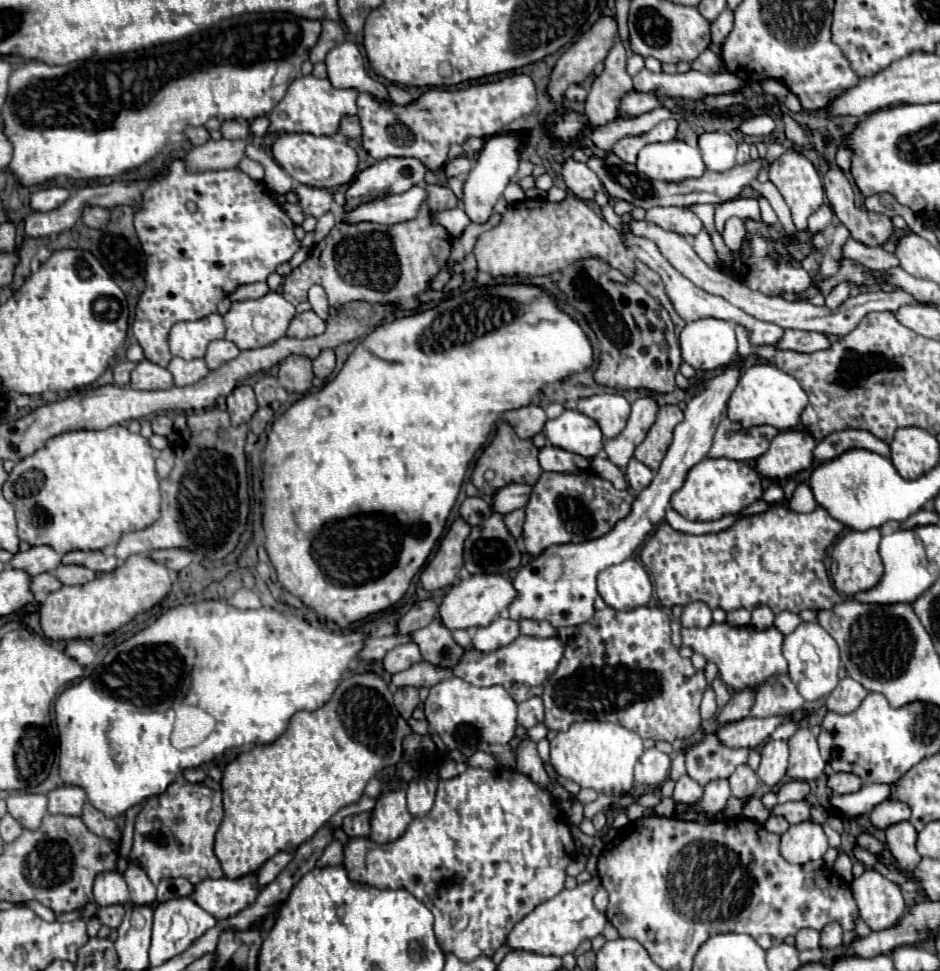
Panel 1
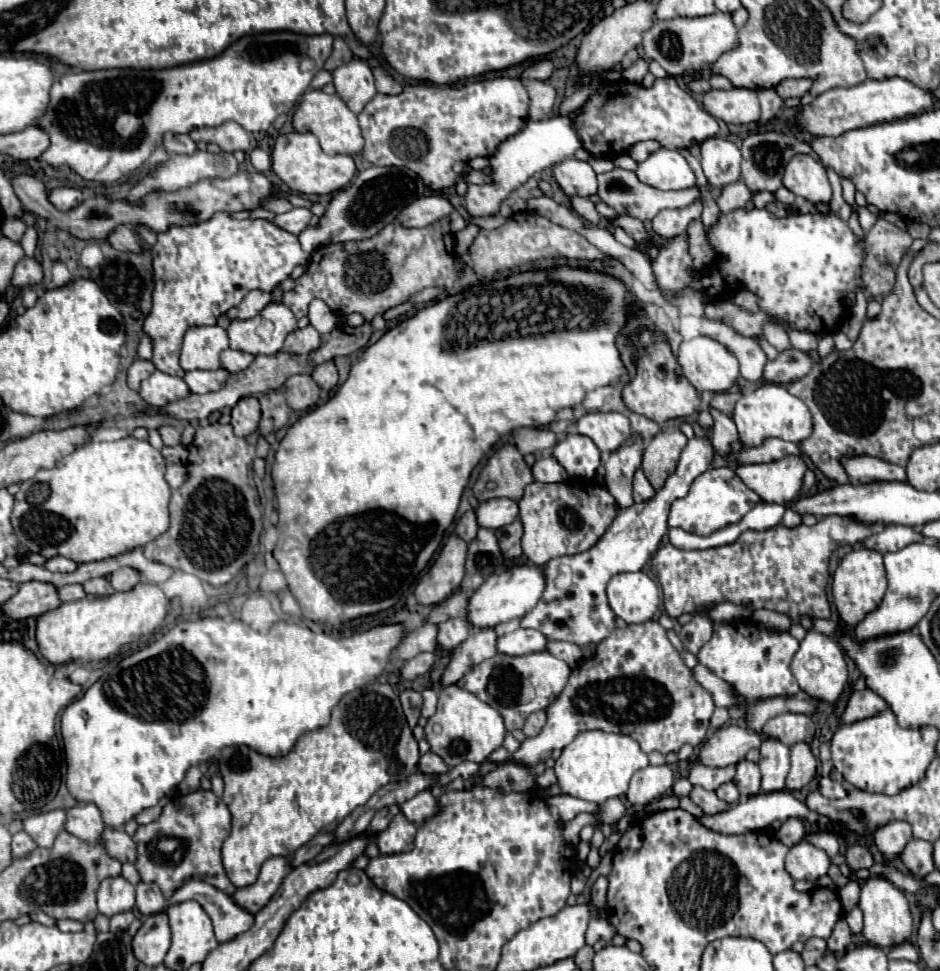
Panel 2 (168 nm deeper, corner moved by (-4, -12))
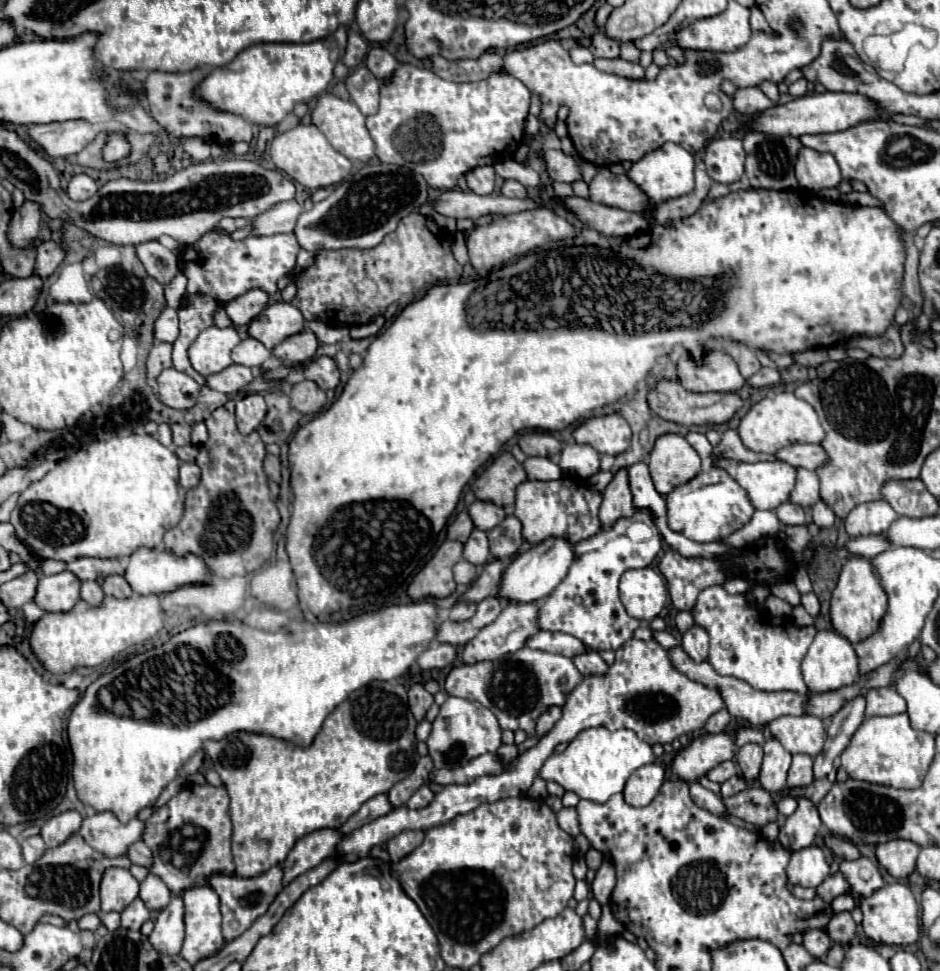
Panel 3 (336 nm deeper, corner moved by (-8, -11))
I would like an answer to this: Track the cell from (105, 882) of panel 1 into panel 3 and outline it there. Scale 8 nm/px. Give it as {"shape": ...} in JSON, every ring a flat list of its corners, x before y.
{"shape":[[111,867,105,871,101,881,101,909,123,911,139,895,139,881,127,871]]}

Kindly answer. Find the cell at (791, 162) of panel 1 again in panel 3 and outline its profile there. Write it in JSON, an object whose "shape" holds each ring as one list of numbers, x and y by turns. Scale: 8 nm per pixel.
{"shape":[[809,147,799,151,799,159,795,163,795,175,801,189,811,193,819,193,821,189,831,189,841,183,841,173,837,161,829,153,819,153]]}

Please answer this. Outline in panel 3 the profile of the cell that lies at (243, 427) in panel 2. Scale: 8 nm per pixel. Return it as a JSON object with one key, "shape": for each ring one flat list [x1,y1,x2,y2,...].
{"shape":[[247,395,237,401,237,427,243,435,253,433,265,419,267,405,261,395]]}

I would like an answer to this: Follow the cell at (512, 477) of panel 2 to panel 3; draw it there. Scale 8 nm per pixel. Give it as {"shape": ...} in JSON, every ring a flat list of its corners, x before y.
{"shape":[[501,453,471,485,473,493,481,501,493,501,495,505,509,507,515,503,517,487,527,481,523,465,509,453]]}

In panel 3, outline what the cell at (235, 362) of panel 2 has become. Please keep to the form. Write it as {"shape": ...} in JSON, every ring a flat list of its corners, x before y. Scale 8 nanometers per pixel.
{"shape":[[245,339,231,351,233,363,239,363,239,365,245,365,251,369,259,369,269,357,271,357,271,351,265,349,263,343,255,341,255,339]]}

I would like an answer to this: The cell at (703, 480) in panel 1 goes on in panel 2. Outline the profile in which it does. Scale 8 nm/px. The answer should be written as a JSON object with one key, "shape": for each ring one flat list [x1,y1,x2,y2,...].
{"shape":[[709,468,707,472,699,474,693,480,687,496,677,498,673,502,671,512,669,512,669,526,683,528,699,536,709,536,715,530,725,528,727,524,739,522,757,502,761,502,761,498,753,490,749,490,739,480,739,476,735,476,731,468]]}

